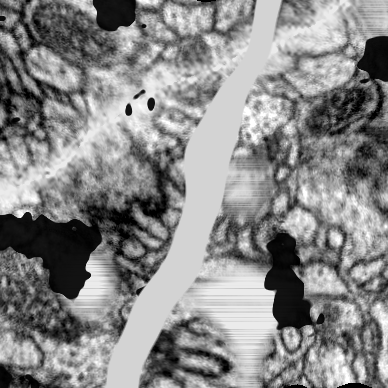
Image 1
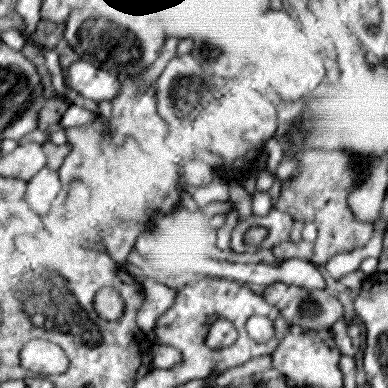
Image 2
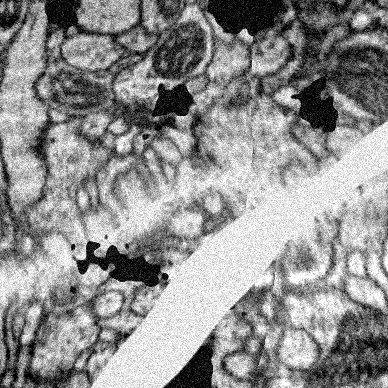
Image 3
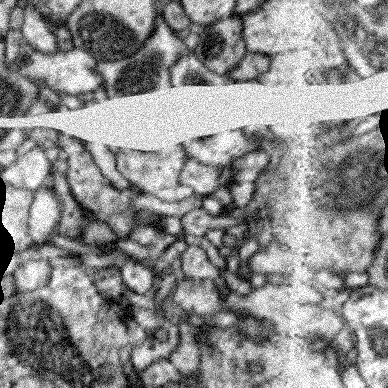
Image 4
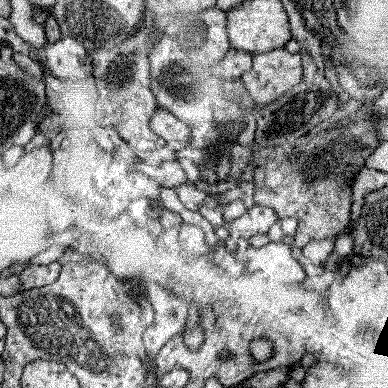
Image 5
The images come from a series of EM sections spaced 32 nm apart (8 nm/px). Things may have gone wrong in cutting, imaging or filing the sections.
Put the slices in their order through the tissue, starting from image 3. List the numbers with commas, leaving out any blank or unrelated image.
3, 2, 1, 5, 4

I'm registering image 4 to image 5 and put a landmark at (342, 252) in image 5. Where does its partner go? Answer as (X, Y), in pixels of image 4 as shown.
(359, 284)

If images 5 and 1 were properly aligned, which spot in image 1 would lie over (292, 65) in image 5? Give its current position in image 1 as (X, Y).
(346, 68)

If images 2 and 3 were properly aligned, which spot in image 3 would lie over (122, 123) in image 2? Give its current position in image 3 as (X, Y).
(241, 67)

